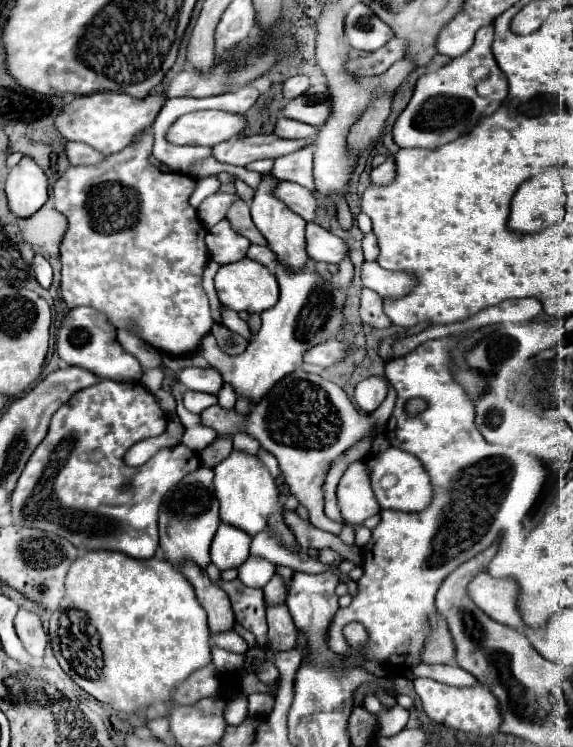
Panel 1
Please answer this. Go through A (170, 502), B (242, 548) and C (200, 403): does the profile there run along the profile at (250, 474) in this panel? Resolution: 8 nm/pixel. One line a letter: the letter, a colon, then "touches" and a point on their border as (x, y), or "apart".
A: touches (215, 495)
B: touches (237, 527)
C: apart

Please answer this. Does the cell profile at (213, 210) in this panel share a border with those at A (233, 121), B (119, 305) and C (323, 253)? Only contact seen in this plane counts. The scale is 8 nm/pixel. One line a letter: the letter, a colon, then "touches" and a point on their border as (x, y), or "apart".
A: apart
B: touches (200, 219)
C: apart

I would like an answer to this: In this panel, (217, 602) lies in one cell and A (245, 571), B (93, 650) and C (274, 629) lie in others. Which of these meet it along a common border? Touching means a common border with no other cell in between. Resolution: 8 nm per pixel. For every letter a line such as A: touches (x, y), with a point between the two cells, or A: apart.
A: apart
B: touches (196, 598)
C: apart

